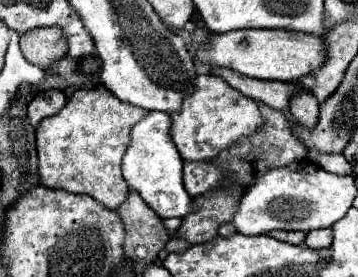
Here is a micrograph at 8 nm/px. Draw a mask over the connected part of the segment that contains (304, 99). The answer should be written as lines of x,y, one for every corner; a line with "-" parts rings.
311,92
297,94
297,98
293,98
291,102
291,114
299,126
303,126
305,130
313,130
319,120
319,102

